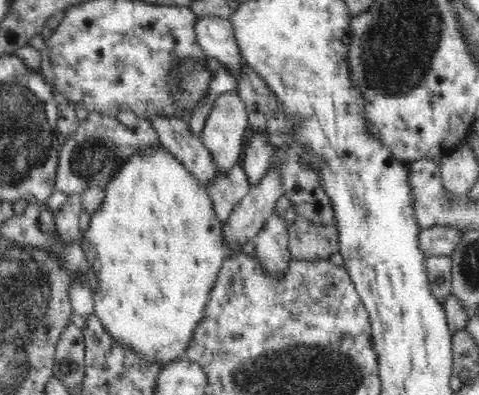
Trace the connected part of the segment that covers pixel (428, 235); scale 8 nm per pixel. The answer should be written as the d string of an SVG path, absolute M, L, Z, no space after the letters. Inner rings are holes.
M438 225L420 229L419 245L426 257L450 256L462 238L462 232L455 227Z

